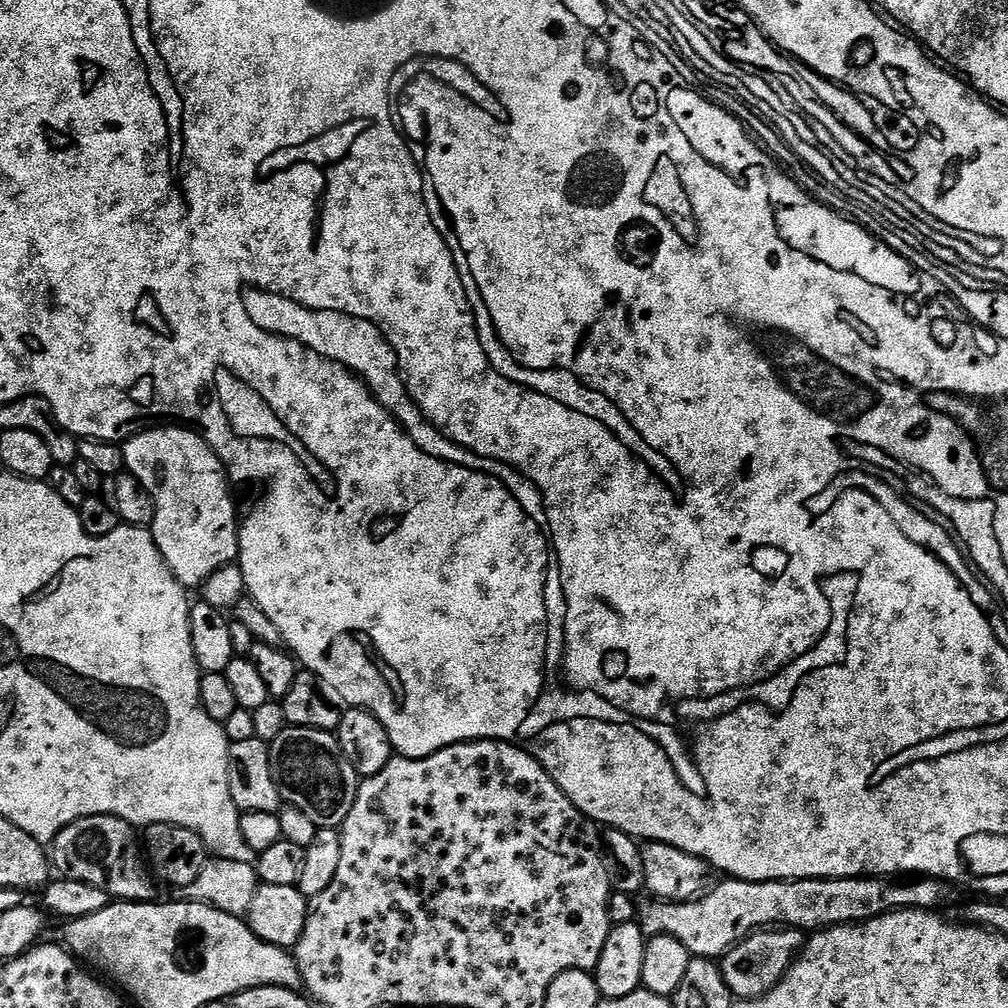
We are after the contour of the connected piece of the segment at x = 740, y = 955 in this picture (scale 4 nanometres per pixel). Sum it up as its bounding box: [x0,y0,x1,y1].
[719,926,806,1001]

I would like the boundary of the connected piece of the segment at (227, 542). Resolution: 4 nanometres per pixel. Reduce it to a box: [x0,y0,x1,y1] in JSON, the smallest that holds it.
[123,426,240,589]

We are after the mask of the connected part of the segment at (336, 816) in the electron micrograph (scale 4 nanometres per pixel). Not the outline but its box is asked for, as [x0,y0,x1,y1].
[268,727,361,829]

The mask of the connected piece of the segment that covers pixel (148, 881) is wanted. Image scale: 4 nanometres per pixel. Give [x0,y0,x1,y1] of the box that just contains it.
[50,816,157,902]

